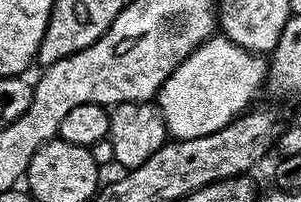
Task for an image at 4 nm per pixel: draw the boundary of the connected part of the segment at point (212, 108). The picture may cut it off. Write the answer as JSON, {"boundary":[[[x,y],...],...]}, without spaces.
{"boundary":[[[215,35],[209,41],[205,41],[199,49],[192,51],[192,55],[188,55],[188,59],[184,59],[184,63],[180,63],[180,67],[176,67],[176,71],[172,71],[165,86],[158,91],[156,104],[166,120],[167,134],[180,141],[196,139],[200,135],[217,133],[235,117],[241,117],[248,109],[246,97],[256,96],[258,88],[263,88],[267,80],[267,66],[267,62],[259,54],[240,48],[227,37]]]}

